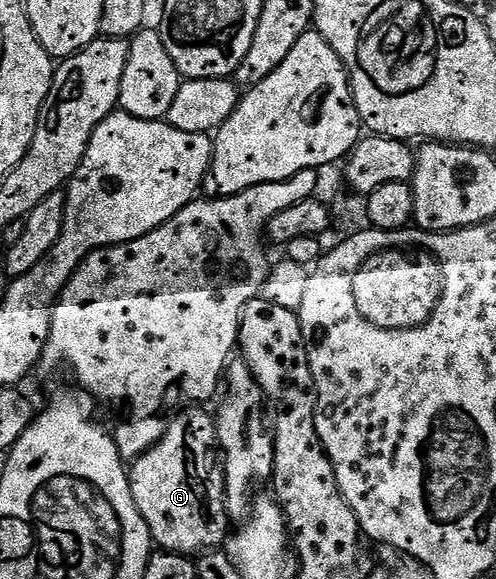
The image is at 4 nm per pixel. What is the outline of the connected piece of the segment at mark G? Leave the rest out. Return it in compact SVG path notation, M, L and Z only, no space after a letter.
M191 406L179 411L171 419L170 429L162 441L139 456L128 468L132 498L136 502L136 510L140 510L148 526L151 541L159 549L189 558L217 549L222 543L225 545L226 531L232 527L226 511L226 473L220 459L218 426L215 417L211 413L209 416L204 409L202 406Z

